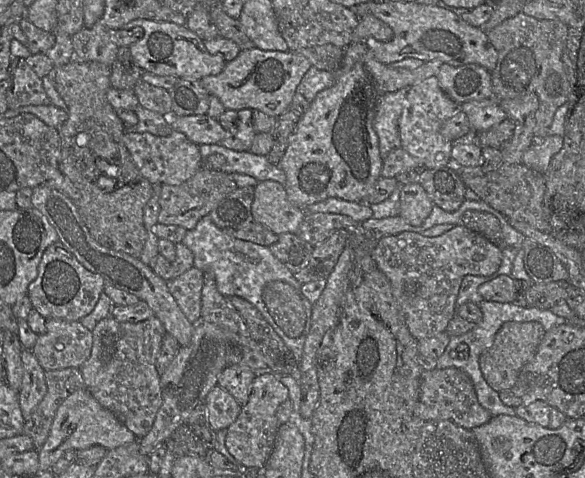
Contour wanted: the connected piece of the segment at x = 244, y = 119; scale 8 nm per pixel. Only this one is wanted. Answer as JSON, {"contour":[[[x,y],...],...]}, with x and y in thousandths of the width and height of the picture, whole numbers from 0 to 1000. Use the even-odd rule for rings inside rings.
{"contour":[[[427,226],[405,230],[386,228],[371,247],[378,264],[386,274],[386,287],[376,297],[376,301],[400,316],[426,316],[432,289],[438,282],[438,274],[432,266],[431,241],[432,228]]]}

